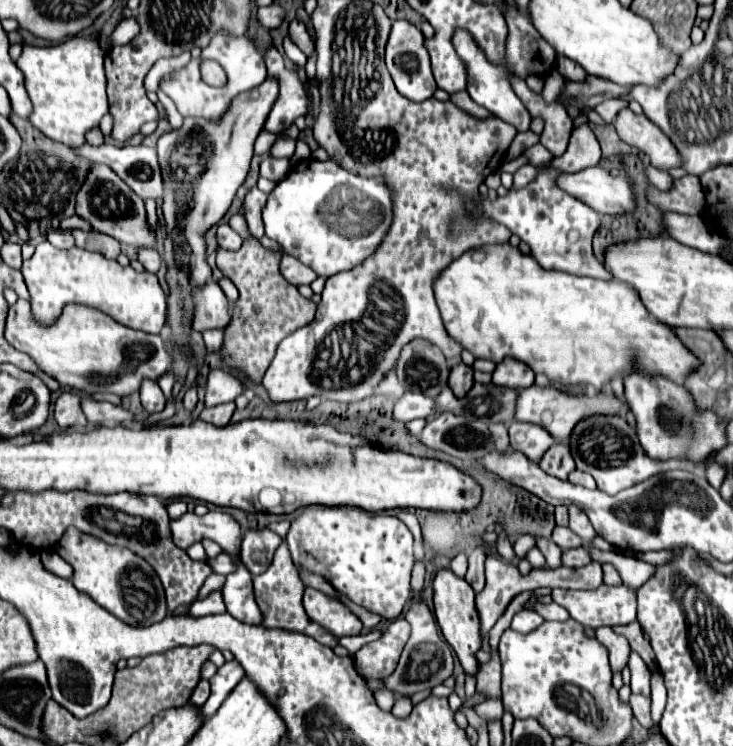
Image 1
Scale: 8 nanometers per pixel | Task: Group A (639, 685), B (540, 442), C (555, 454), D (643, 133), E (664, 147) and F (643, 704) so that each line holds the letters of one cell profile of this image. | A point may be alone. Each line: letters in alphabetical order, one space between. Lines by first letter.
A
B
C
D E
F

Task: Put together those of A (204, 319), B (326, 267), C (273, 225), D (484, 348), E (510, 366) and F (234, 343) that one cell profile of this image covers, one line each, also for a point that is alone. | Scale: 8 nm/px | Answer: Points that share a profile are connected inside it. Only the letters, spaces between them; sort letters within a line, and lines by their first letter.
A
B C
D
E
F

